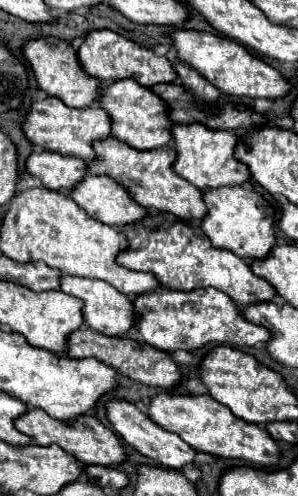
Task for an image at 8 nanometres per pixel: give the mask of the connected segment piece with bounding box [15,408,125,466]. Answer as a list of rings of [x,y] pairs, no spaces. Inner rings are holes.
[[[29,408],[23,416],[15,420],[15,428],[23,434],[27,434],[35,444],[49,446],[49,444],[59,444],[65,452],[71,452],[71,456],[79,456],[81,464],[101,464],[101,466],[111,466],[119,464],[125,460],[125,452],[117,436],[113,434],[111,428],[103,426],[97,418],[83,414],[77,416],[75,420],[55,420],[47,416],[41,408]]]

